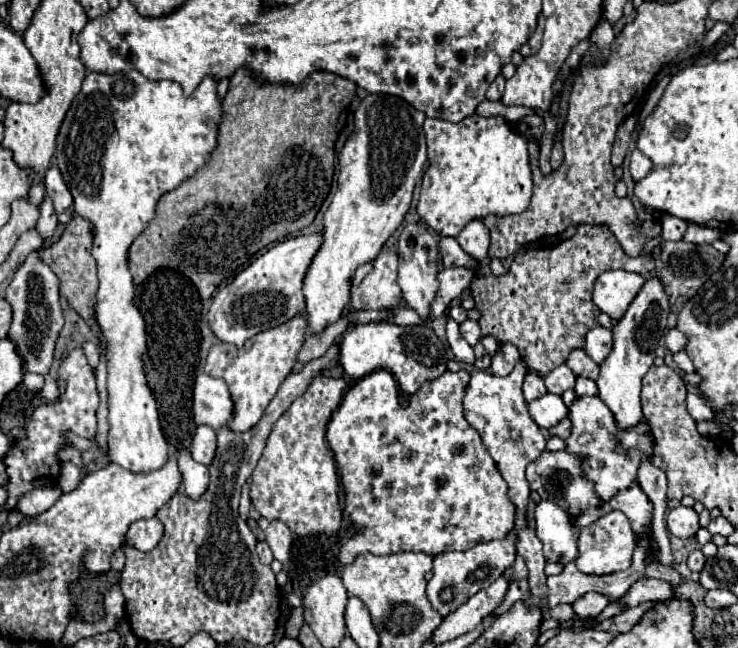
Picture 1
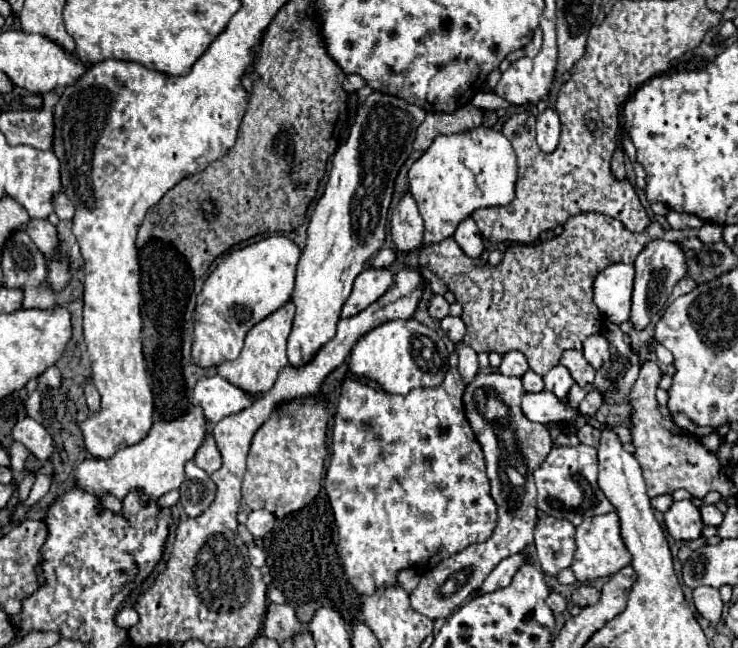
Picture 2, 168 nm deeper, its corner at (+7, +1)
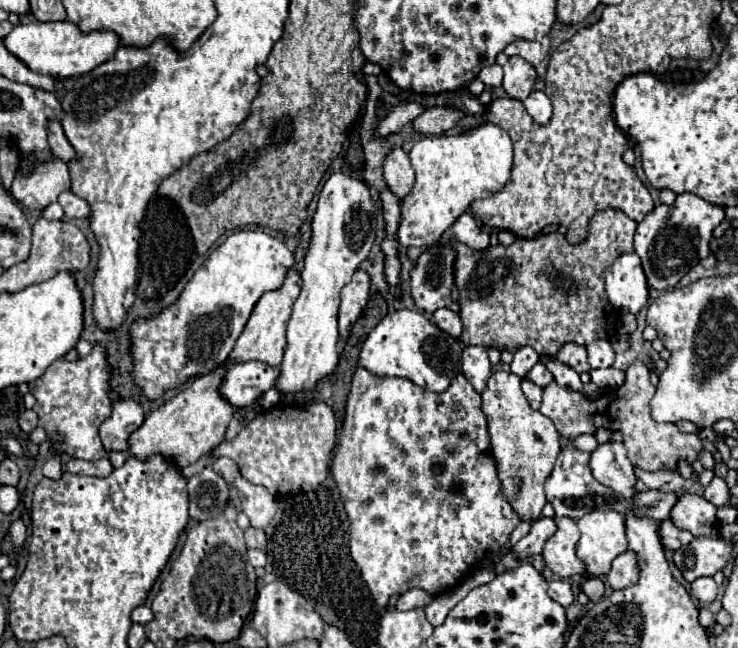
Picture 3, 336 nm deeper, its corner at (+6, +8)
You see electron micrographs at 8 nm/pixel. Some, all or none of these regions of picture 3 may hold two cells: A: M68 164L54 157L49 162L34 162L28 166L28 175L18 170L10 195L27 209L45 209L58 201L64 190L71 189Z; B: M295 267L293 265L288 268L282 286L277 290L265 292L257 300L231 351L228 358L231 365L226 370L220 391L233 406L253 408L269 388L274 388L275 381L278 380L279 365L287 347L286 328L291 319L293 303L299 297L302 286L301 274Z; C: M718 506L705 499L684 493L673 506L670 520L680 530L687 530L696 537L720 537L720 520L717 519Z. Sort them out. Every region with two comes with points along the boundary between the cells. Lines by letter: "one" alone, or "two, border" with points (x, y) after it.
A: one
B: two, border (231, 364), (233, 362), (259, 360), (277, 369)
C: one

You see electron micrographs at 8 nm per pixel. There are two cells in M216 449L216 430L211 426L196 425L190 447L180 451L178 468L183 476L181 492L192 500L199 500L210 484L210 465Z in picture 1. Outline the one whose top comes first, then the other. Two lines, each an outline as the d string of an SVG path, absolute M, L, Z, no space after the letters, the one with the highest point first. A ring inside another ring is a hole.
M196 425L196 432L188 449L194 460L210 467L217 449L216 430L211 426Z
M183 449L178 456L178 468L183 476L181 492L199 500L210 484L210 467L194 460L189 449Z

